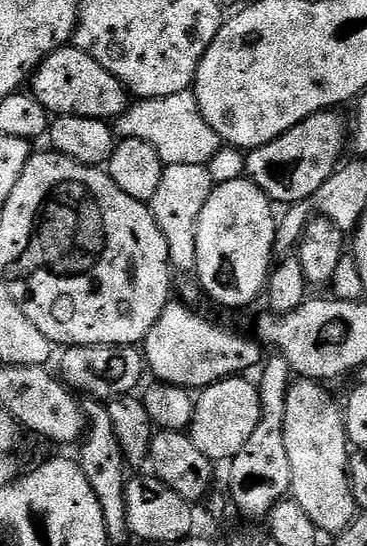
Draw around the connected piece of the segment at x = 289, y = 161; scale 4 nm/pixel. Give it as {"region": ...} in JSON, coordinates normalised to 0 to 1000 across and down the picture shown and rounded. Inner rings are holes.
{"region":[[[918,200],[872,203],[869,207],[858,207],[847,214],[837,214],[815,229],[804,229],[801,233],[796,233],[796,236],[787,238],[782,244],[771,244],[749,258],[738,258],[736,262],[730,262],[728,266],[717,266],[714,269],[687,271],[687,275],[681,275],[676,282],[665,286],[665,319],[747,374],[763,375],[763,372],[777,372],[774,375],[796,375],[801,372],[823,372],[823,368],[828,368],[831,364],[850,364],[853,355],[858,353],[858,346],[869,346],[869,339],[880,339],[880,332],[891,332],[891,324],[902,324],[907,319],[913,319],[913,315],[918,315],[918,308],[929,304],[935,297],[935,286],[929,286],[929,282],[937,280],[940,269],[946,277],[946,264],[954,260],[956,255],[956,233],[954,227],[946,223],[946,218],[937,218],[937,214],[926,211],[929,207],[932,205]]]}

